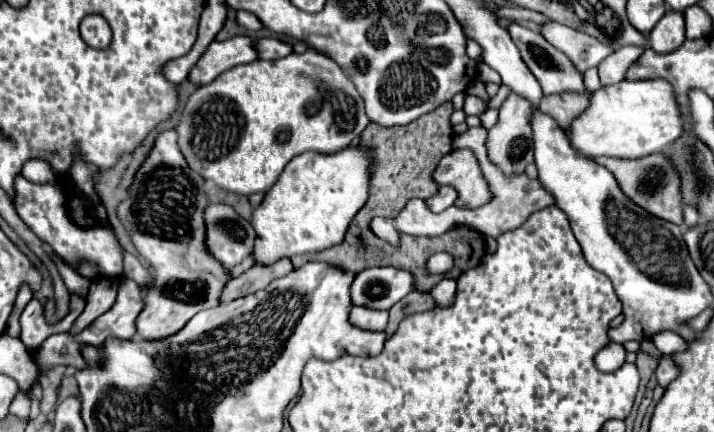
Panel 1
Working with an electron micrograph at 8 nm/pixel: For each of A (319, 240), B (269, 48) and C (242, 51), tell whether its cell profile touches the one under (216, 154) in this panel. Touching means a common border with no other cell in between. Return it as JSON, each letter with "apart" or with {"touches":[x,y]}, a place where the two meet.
{"A":{"touches":[300,154]},"B":{"touches":[275,58]},"C":{"touches":[227,70]}}

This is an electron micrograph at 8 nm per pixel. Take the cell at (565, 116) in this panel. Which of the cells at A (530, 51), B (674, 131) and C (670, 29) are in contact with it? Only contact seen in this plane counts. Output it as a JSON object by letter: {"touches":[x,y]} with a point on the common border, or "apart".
{"A":{"touches":[566,90]},"B":{"touches":[581,112]},"C":"apart"}

